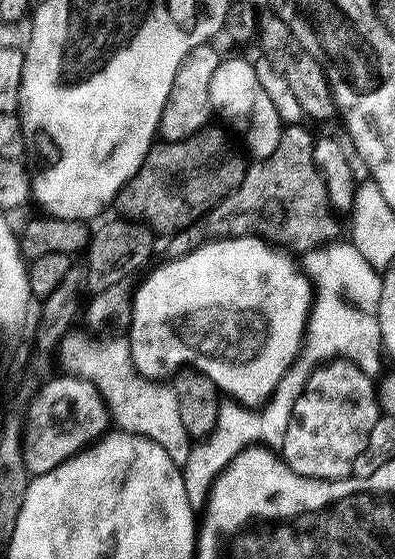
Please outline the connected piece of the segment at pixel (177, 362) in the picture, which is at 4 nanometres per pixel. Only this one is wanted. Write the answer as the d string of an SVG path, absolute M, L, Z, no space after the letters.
M216 237L214 240L207 240L207 243L204 246L196 245L194 248L187 251L183 257L172 258L165 261L164 266L159 266L143 283L140 284L139 288L133 292L133 304L132 304L132 314L129 325L129 341L131 343L131 356L135 364L136 370L143 374L144 377L149 379L158 379L162 370L171 370L170 372L178 371L181 367L189 367L193 370L200 370L205 376L209 376L209 380L215 382L215 386L221 391L224 395L230 396L232 399L235 399L239 402L240 405L246 405L250 407L256 407L262 405L267 398L270 397L272 391L275 390L276 385L278 384L281 376L291 367L292 363L295 362L295 358L299 355L299 349L303 346L303 335L307 333L307 316L311 310L311 304L313 301L313 291L311 288L311 282L308 281L306 275L303 273L302 269L297 265L296 259L294 257L288 256L282 249L276 248L274 245L258 237Z

